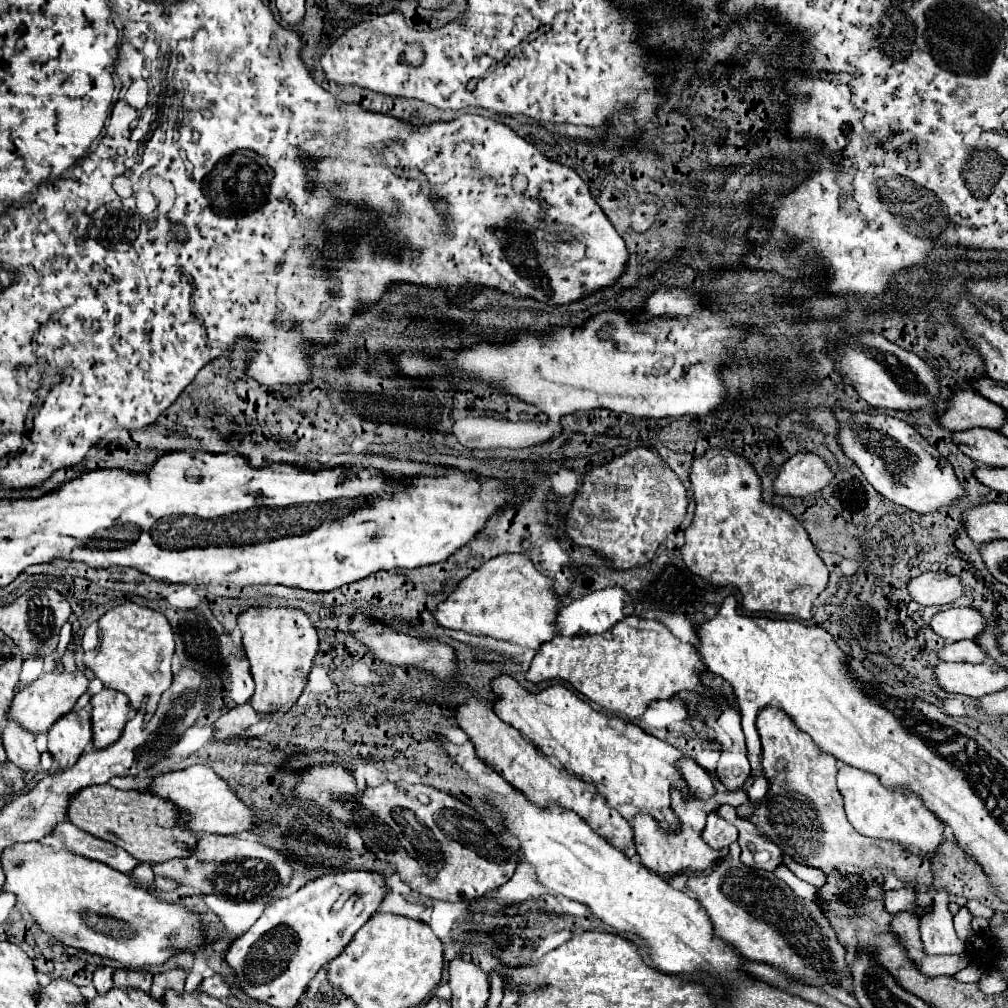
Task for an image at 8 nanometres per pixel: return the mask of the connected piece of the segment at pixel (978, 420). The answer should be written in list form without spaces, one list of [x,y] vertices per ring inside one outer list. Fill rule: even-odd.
[[[973,390],[955,392],[951,398],[951,408],[939,414],[939,422],[953,432],[963,432],[971,428],[1001,430],[1005,420],[1007,410]]]

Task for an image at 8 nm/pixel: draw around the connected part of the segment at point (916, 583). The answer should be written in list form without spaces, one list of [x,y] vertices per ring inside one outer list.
[[[927,572],[909,582],[909,594],[923,606],[945,606],[963,596],[963,584],[959,576],[947,572]]]

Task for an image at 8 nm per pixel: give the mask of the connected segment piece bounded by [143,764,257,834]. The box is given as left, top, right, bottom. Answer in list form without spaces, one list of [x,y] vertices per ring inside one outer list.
[[[189,766],[177,772],[165,772],[153,778],[147,790],[149,794],[159,794],[167,798],[167,802],[175,802],[179,810],[179,824],[191,828],[193,832],[209,832],[209,834],[235,834],[247,832],[257,822],[253,812],[239,802],[239,798],[229,790],[227,782],[221,780],[209,766]]]

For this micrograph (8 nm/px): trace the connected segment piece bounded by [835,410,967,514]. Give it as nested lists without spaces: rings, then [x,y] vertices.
[[[837,410],[835,416],[841,424],[837,440],[843,446],[845,456],[849,456],[863,470],[869,484],[887,500],[917,514],[931,514],[949,508],[967,496],[951,462],[907,422],[885,414],[851,414],[843,410]]]

